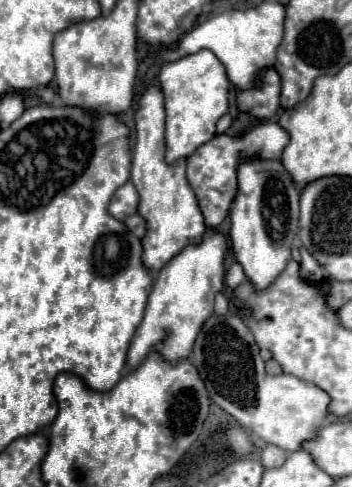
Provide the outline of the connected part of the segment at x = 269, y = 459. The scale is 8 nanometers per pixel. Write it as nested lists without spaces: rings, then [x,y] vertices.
[[[268,444],[268,446],[260,452],[260,464],[262,464],[264,468],[278,468],[278,466],[284,464],[286,456],[288,456],[286,450]]]

